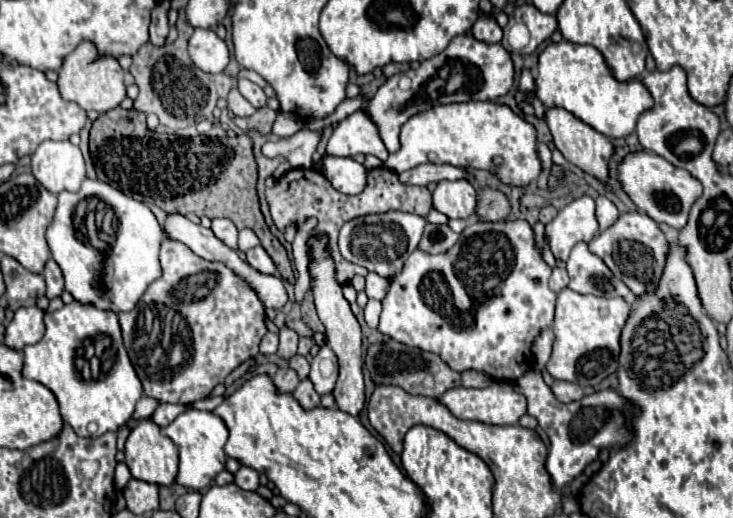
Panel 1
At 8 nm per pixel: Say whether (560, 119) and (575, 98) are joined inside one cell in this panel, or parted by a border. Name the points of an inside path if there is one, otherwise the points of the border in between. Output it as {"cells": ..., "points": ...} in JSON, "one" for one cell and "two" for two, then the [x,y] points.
{"cells":"two","points":[[547,107],[559,106],[565,108],[574,116],[580,118],[582,122],[589,124],[594,130],[610,139]]}

